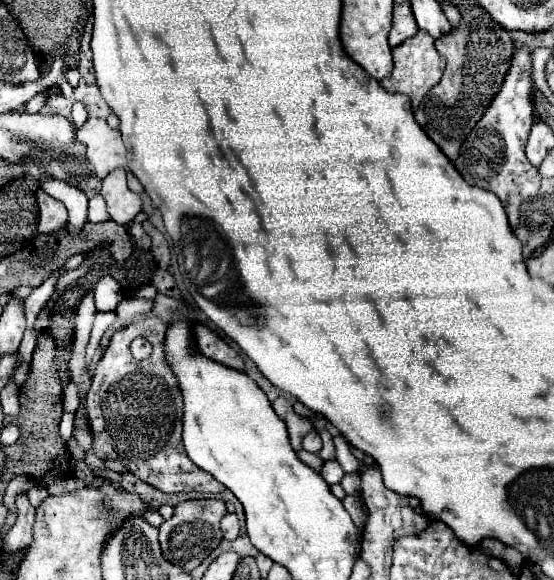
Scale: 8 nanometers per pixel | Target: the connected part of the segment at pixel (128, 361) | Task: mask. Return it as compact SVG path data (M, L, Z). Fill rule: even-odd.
M145 318L117 330L111 336L109 346L93 372L93 384L87 396L87 414L95 438L93 452L101 460L119 460L129 472L161 492L221 494L225 486L195 466L183 450L183 400L171 368L165 366L165 330L167 322L159 318ZM137 336L147 338L153 346L153 354L141 362L129 354L129 344Z

